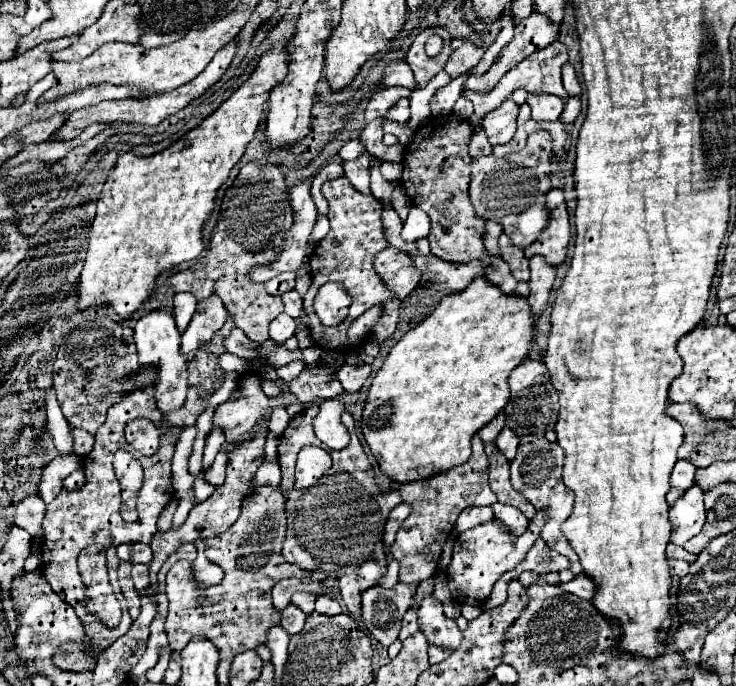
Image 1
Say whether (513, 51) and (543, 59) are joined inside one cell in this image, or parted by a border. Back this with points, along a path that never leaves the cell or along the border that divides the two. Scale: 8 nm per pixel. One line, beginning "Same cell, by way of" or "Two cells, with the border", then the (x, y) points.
Two cells, with the border (464, 91), (491, 91), (507, 71), (515, 68), (523, 59), (529, 57), (531, 53), (544, 49), (558, 40)

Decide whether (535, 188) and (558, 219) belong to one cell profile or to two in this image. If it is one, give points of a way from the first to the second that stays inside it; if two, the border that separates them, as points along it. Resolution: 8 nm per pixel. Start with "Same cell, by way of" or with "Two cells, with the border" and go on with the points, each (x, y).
Two cells, with the border (524, 248), (532, 245), (539, 238), (543, 229), (547, 227), (548, 209), (546, 206), (546, 194), (552, 188)

